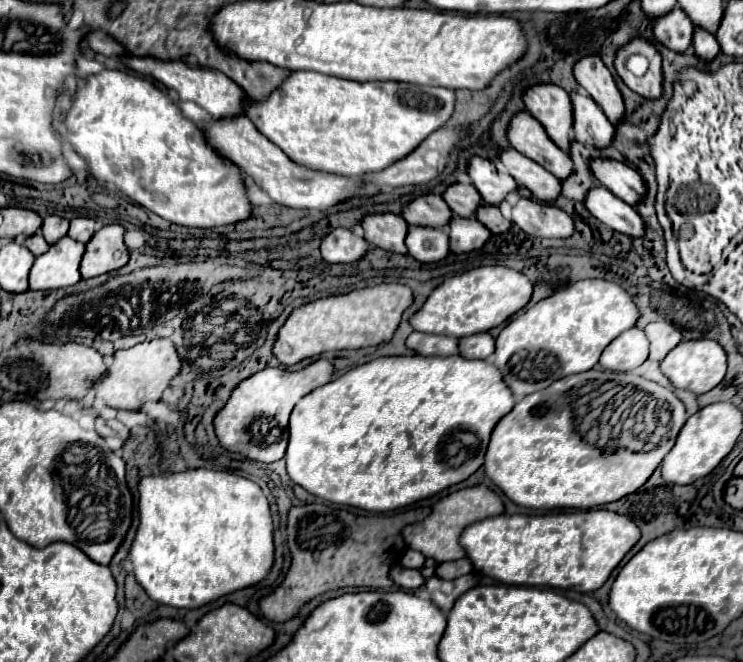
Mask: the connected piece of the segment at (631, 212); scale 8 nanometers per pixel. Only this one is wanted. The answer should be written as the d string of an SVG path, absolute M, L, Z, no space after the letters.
M596 183L592 189L586 191L584 205L598 221L618 233L630 237L640 237L644 233L642 217L636 213L636 209L632 205L626 205L626 201L622 203L602 183Z

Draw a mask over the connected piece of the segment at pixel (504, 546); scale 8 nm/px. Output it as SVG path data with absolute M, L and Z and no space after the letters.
M608 509L560 511L546 515L496 515L464 529L460 545L476 571L506 585L578 589L592 593L638 541L640 529Z

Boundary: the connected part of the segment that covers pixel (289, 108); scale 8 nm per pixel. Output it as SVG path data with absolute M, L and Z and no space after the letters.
M294 71L264 101L252 99L246 117L254 127L278 145L294 163L318 169L322 173L342 173L342 177L360 177L382 171L390 163L412 153L432 131L442 127L454 109L454 91L444 87L410 85L402 81L350 81L326 77L316 71Z

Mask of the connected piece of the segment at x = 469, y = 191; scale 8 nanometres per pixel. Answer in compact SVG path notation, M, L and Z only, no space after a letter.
M454 183L444 191L444 201L452 209L452 213L458 217L472 217L480 207L480 199L482 197L474 185Z

